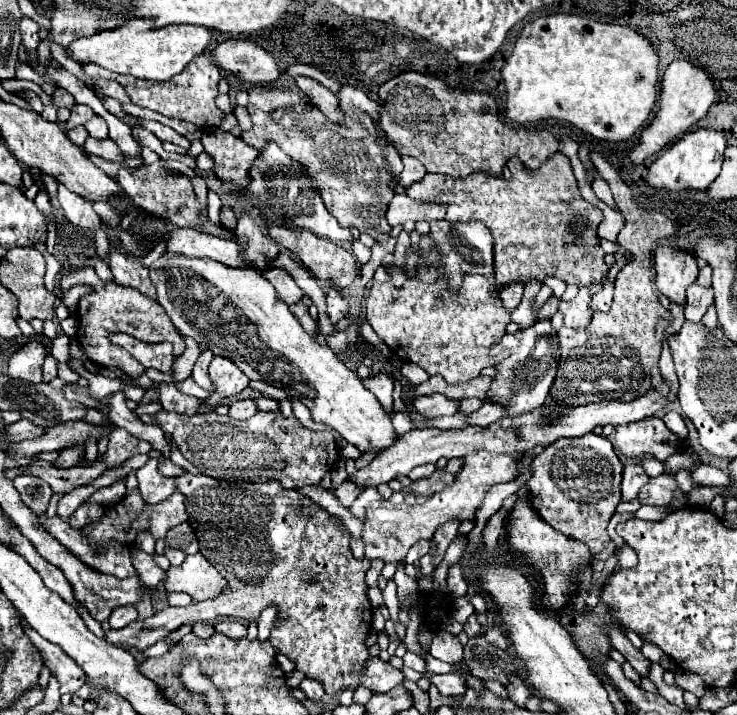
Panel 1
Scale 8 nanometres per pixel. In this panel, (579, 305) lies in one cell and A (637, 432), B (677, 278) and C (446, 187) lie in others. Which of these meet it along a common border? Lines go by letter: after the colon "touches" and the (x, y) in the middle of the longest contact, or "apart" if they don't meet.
A: apart
B: apart
C: touches (587, 288)

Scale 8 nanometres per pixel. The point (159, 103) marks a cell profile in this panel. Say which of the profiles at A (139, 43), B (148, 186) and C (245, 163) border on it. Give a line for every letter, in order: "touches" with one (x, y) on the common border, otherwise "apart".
A: touches (137, 77)
B: apart
C: touches (212, 128)

